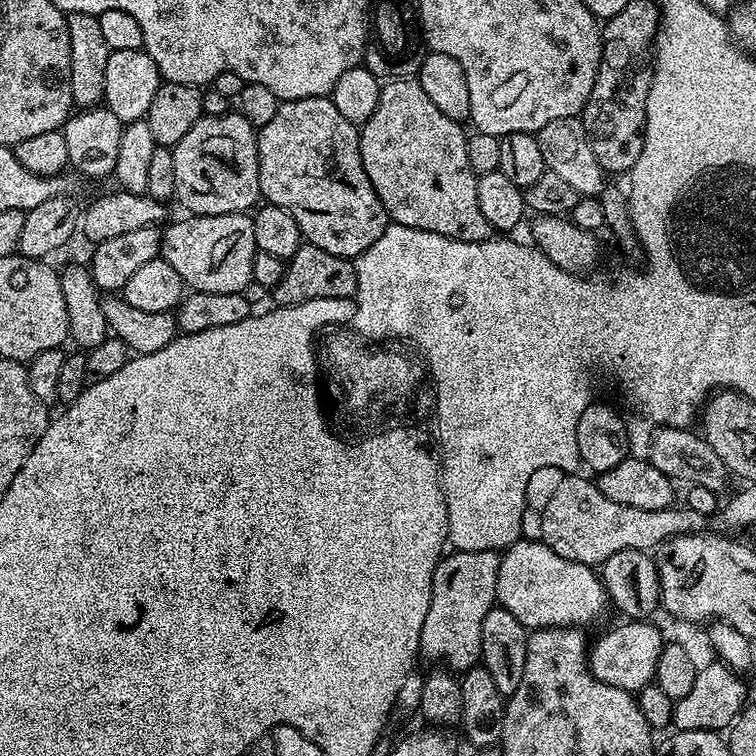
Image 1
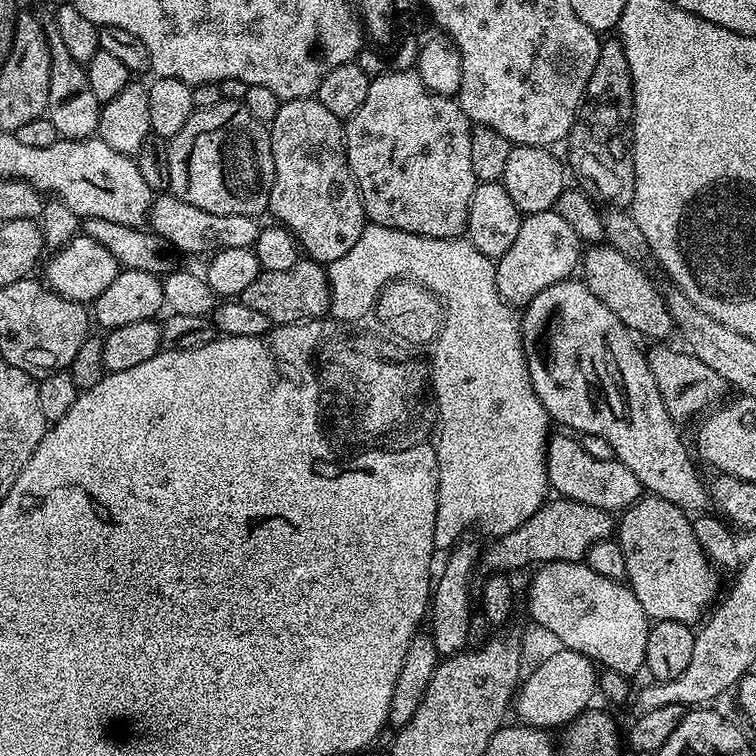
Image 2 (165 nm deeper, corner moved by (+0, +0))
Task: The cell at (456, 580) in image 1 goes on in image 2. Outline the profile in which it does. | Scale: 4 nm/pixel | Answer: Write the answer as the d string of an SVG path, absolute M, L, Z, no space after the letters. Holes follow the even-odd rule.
M563 498L549 499L526 523L510 534L499 537L483 553L482 560L496 574L511 573L511 568L527 564L541 566L552 561L583 561L599 540L607 540L614 532L613 513Z

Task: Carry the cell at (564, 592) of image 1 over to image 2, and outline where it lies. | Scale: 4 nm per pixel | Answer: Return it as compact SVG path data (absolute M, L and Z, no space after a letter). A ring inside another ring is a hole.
M552 561L541 565L535 572L537 573L528 590L528 608L532 616L531 621L535 625L553 632L560 638L563 647L582 653L593 660L593 663L611 672L631 677L643 669L646 640L649 638L651 625L642 604L629 586L595 573L586 562L581 561Z

